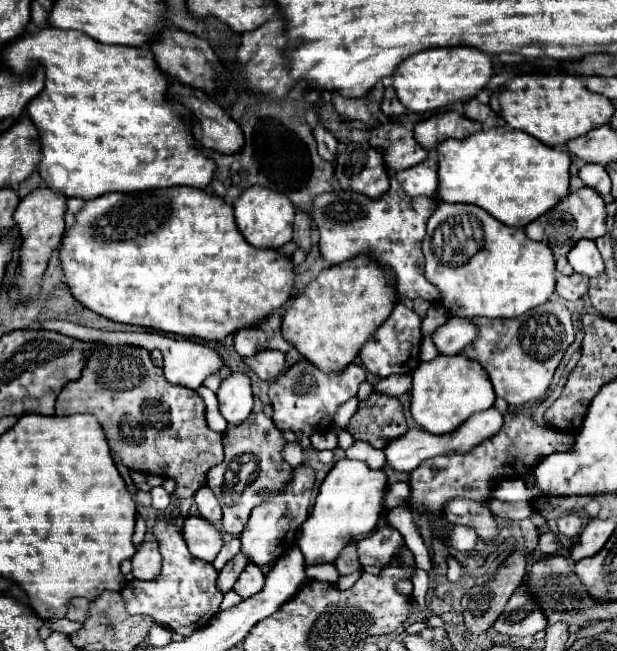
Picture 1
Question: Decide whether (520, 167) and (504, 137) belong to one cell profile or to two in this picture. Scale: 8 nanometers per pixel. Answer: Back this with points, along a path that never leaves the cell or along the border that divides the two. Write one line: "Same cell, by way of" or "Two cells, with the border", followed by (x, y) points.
Same cell, by way of (519, 150)

